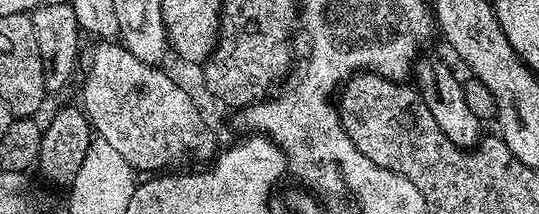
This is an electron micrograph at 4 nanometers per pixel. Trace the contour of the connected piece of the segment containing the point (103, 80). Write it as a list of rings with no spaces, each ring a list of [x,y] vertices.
[[[102,45],[105,46],[95,50],[89,61],[85,82],[81,85],[81,101],[79,100],[80,108],[85,110],[94,134],[111,143],[134,171],[143,171],[145,175],[153,175],[158,171],[177,171],[182,167],[197,167],[202,163],[212,162],[219,149],[217,137],[201,118],[192,95],[179,82],[172,81],[164,73],[164,68],[135,59],[135,55],[131,55],[131,51],[127,51],[124,45]]]

